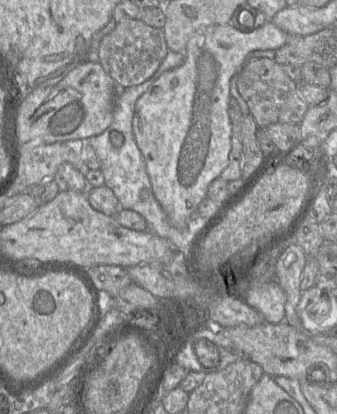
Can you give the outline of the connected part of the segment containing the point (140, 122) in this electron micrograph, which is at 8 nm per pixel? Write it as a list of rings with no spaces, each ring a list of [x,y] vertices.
[[[271,20],[249,33],[237,30],[230,23],[205,28],[189,39],[184,62],[164,72],[136,101],[132,123],[135,140],[145,159],[155,198],[172,226],[187,228],[191,215],[207,197],[210,183],[219,178],[229,165],[232,125],[228,105],[231,78],[238,75],[251,52],[278,49],[286,43],[287,37],[288,34]]]

